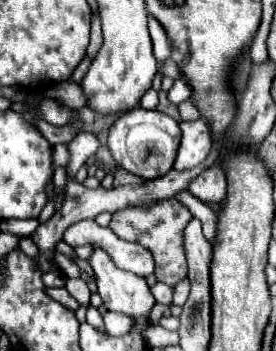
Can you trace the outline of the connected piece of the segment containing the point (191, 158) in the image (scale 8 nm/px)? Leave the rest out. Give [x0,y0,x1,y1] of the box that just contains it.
[174,120,212,170]

